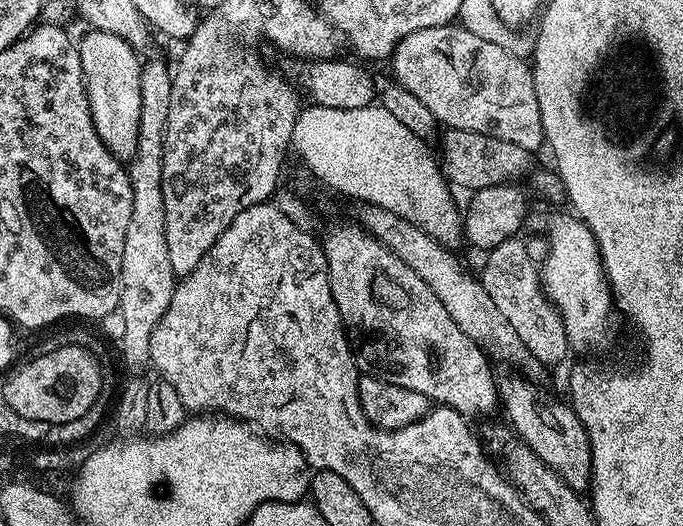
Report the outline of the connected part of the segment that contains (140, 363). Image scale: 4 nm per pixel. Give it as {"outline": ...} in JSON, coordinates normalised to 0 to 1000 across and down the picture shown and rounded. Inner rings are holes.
{"outline":[[[237,118],[212,120],[205,131],[208,163],[208,224],[205,268],[190,312],[196,399],[184,437],[184,468],[179,468],[179,529],[173,591],[184,610],[184,635],[173,650],[187,700],[217,700],[223,675],[220,646],[231,612],[249,582],[252,553],[261,527],[249,506],[249,475],[243,475],[243,407],[237,369],[237,300],[240,298],[240,241],[249,224],[249,179],[253,139]]]}

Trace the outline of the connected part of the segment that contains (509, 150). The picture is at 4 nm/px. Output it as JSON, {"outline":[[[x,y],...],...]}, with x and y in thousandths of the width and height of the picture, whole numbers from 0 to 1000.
{"outline":[[[669,243],[654,245],[649,255],[650,283],[641,289],[641,297],[652,337],[669,359],[695,361],[761,346],[779,319],[780,291],[764,278],[753,278],[753,270],[735,270],[735,262],[717,262],[717,255],[694,255],[688,247]]]}

